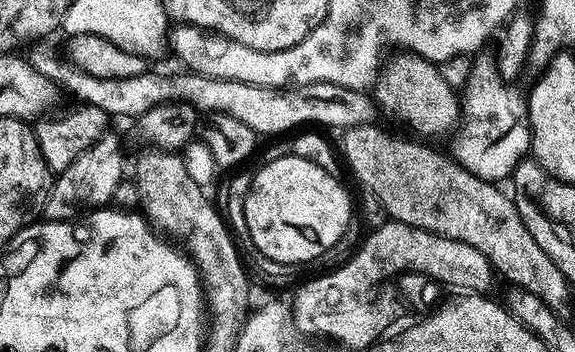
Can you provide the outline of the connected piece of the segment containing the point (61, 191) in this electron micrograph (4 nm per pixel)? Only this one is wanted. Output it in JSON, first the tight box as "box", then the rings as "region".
{"box":[44,132,125,222],"region":[[[107,132],[107,140],[100,138],[91,144],[83,156],[75,156],[75,160],[71,160],[71,164],[67,164],[67,168],[52,179],[45,201],[44,217],[51,222],[72,222],[94,208],[108,207],[112,203],[116,186],[122,182],[121,169],[124,166],[125,158],[121,155],[118,135]]]}

